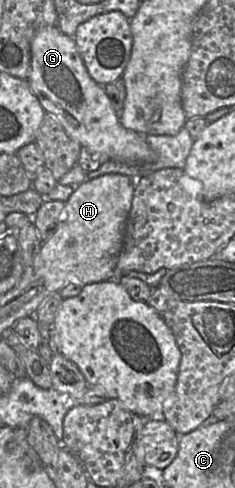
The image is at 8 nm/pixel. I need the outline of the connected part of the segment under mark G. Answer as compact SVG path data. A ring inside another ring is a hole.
M57 26L44 27L32 38L31 71L27 80L45 112L52 115L81 147L100 156L101 164L109 159L129 163L155 160L146 136L121 124L104 86L89 75L74 39Z

